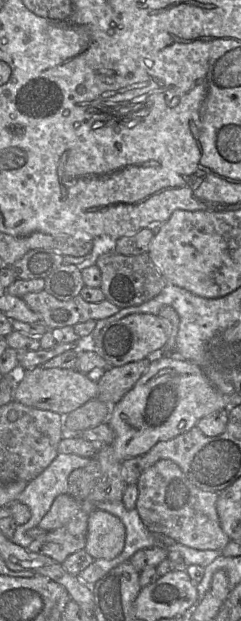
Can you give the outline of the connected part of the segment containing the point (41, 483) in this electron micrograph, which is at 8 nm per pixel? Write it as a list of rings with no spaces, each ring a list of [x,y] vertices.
[[[59,453],[43,472],[27,484],[26,488],[17,498],[21,503],[27,505],[31,512],[30,519],[24,524],[26,532],[29,529],[38,526],[39,522],[49,511],[54,499],[58,495],[68,493],[68,477],[71,472],[75,469],[89,465],[91,459],[92,458],[82,457],[75,454]]]

